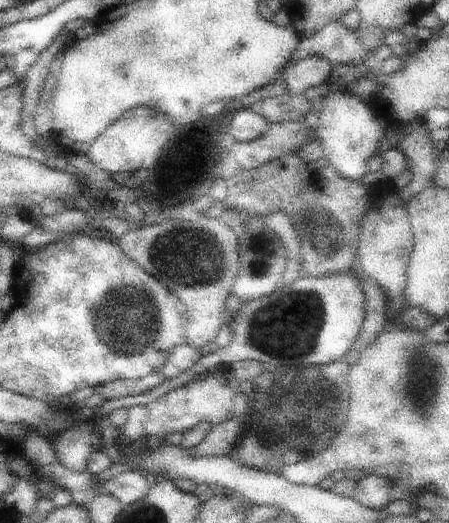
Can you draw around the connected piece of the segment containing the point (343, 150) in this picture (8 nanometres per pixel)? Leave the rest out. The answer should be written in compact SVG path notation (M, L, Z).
M329 81L323 85L323 89L333 89L323 99L323 109L319 113L319 127L315 129L315 137L319 139L323 147L323 163L331 165L343 179L357 181L369 173L367 161L373 153L377 153L379 141L383 141L389 119L381 119L371 113L371 107L367 107L357 95L349 95L343 89L341 81Z

